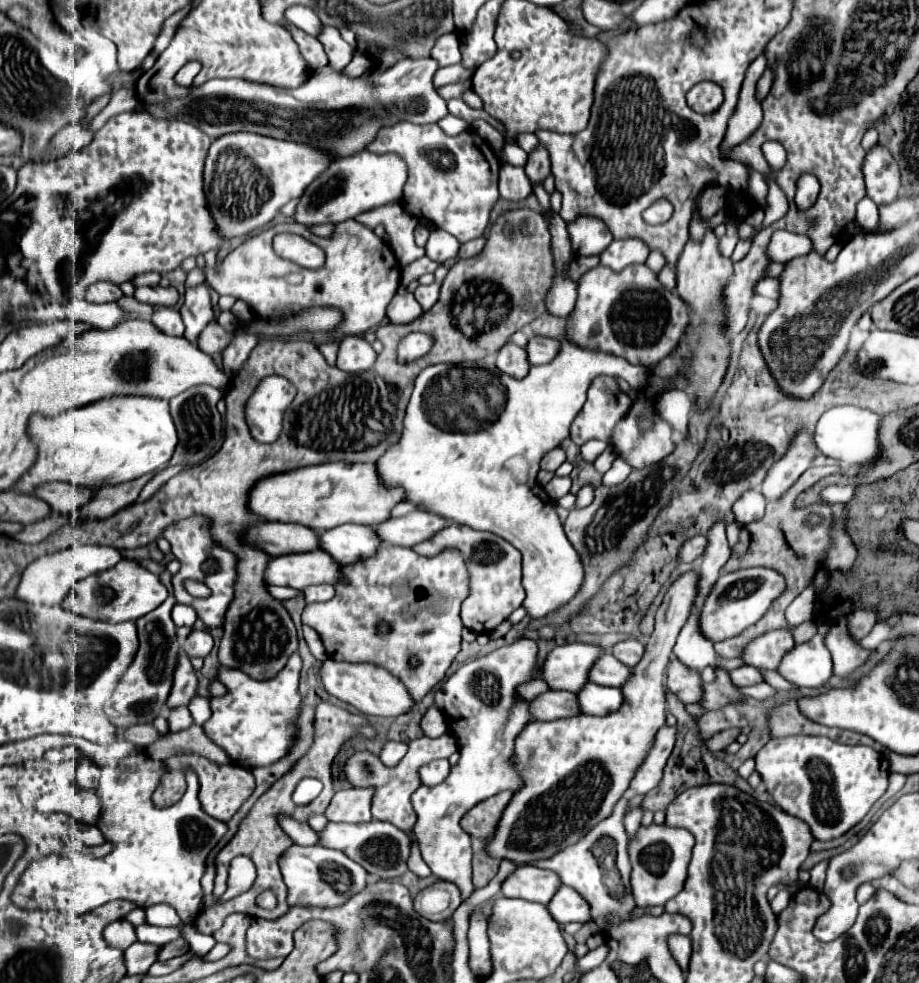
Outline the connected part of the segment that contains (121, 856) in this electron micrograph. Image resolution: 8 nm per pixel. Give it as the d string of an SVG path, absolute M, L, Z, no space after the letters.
M136 754L124 758L118 766L106 766L102 772L102 786L108 788L102 788L98 798L102 812L106 812L106 832L118 832L106 834L114 850L104 858L86 858L82 854L48 854L34 858L18 878L10 896L12 904L22 910L34 910L34 906L40 906L40 910L62 910L62 906L70 908L72 900L80 894L86 894L90 900L90 910L116 898L136 902L140 908L162 902L174 906L184 924L192 924L202 904L200 878L206 872L206 858L228 832L226 822L202 810L198 800L200 784L192 770L186 772L186 794L170 808L156 808L152 802L152 794L166 774L160 760Z

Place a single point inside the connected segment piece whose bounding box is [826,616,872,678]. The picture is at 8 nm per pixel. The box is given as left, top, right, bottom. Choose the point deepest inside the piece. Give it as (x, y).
(848, 653)

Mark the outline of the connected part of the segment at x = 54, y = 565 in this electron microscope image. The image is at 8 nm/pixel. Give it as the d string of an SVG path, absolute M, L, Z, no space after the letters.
M70 546L62 552L46 554L42 558L34 560L24 570L22 582L16 590L16 598L20 602L28 602L28 604L60 606L78 580L84 580L84 578L98 574L98 572L104 572L104 570L116 566L120 560L122 560L122 554L110 546Z

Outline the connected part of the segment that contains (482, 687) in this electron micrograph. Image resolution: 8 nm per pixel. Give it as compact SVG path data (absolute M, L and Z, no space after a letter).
M518 638L512 644L460 666L434 696L434 706L444 712L450 722L456 722L456 730L450 730L450 734L458 744L460 760L440 786L422 786L422 790L414 792L412 802L418 814L414 834L432 874L460 886L462 898L468 898L474 890L470 866L472 844L470 836L460 826L462 816L490 796L504 790L518 792L524 786L514 764L514 740L536 718L530 712L530 702L518 696L518 686L534 678L536 662L536 640Z

